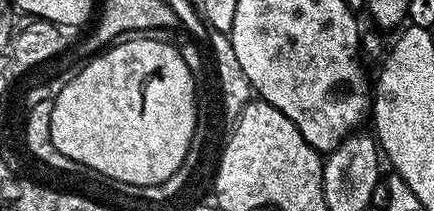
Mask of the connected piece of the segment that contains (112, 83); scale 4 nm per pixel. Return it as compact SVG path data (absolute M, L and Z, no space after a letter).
M118 40L115 47L98 52L98 57L90 56L87 67L52 100L51 143L67 155L70 163L86 165L101 177L110 177L121 185L135 185L138 190L170 180L179 171L196 129L198 82L174 50L165 47L165 41Z

